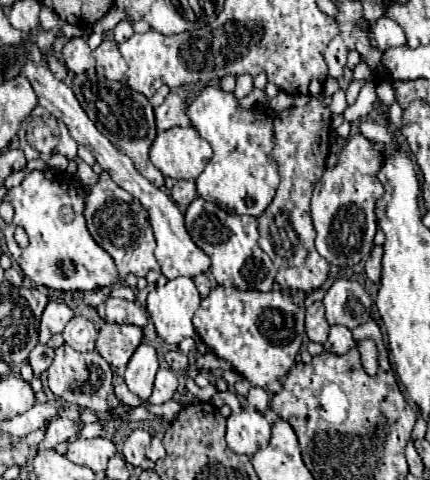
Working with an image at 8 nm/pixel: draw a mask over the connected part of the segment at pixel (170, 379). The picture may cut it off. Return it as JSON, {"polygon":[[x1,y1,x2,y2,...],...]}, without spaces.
{"polygon":[[159,368,157,378,155,378,155,386,153,386,153,394,149,396,151,404,163,404,167,400,173,398,173,394,177,392,179,380,177,374,171,368]]}

